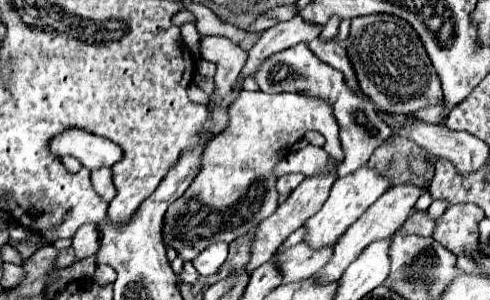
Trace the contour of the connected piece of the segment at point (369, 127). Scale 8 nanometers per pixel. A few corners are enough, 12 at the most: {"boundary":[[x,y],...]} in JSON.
{"boundary":[[303,42],[253,74],[267,94],[307,92],[333,104],[345,160],[357,170],[393,130],[339,70]]}

